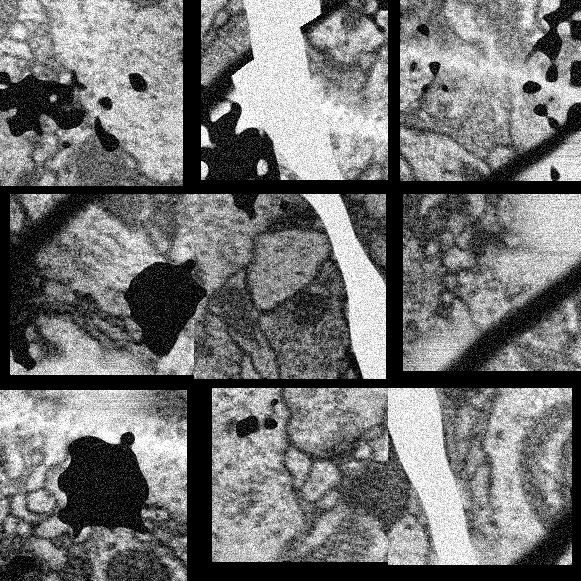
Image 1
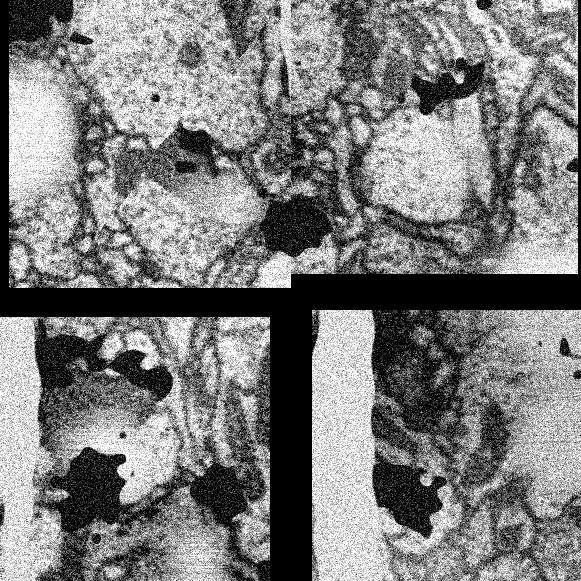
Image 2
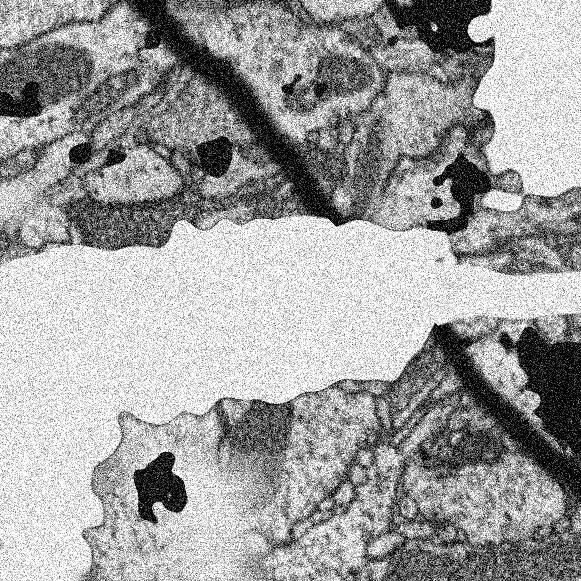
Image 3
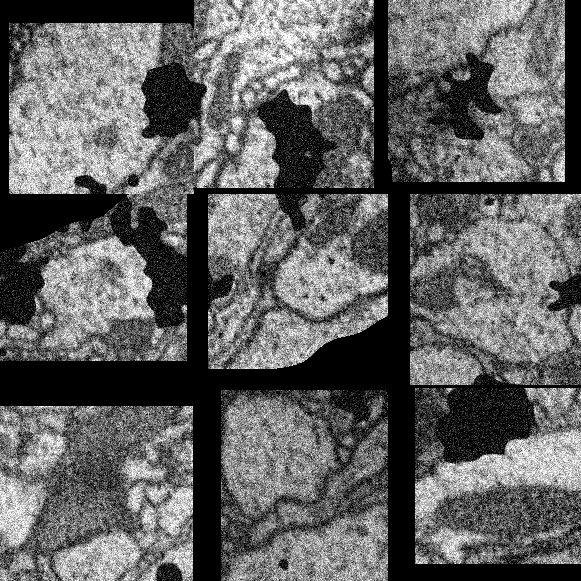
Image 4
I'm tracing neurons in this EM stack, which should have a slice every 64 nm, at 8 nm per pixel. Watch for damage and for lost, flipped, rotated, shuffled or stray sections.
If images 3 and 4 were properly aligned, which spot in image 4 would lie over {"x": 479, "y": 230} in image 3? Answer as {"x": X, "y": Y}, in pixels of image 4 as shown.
{"x": 291, "y": 555}

